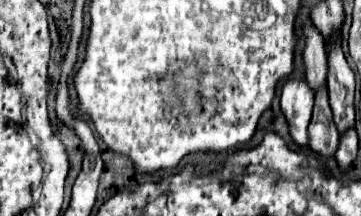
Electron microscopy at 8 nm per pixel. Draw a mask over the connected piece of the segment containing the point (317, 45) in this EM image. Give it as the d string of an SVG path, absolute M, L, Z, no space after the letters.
M312 23L304 25L306 35L306 49L304 49L304 63L306 63L306 79L310 89L314 93L320 91L320 87L326 87L326 75L328 75L328 55L324 53L324 43L320 33Z

